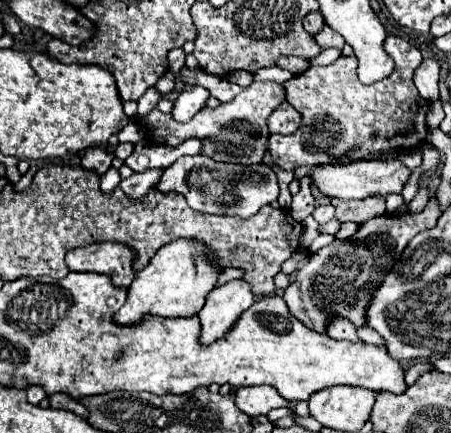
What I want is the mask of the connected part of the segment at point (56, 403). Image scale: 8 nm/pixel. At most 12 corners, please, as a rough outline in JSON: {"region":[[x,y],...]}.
{"region":[[66,393],[48,397],[52,409],[88,417],[86,407]]}

